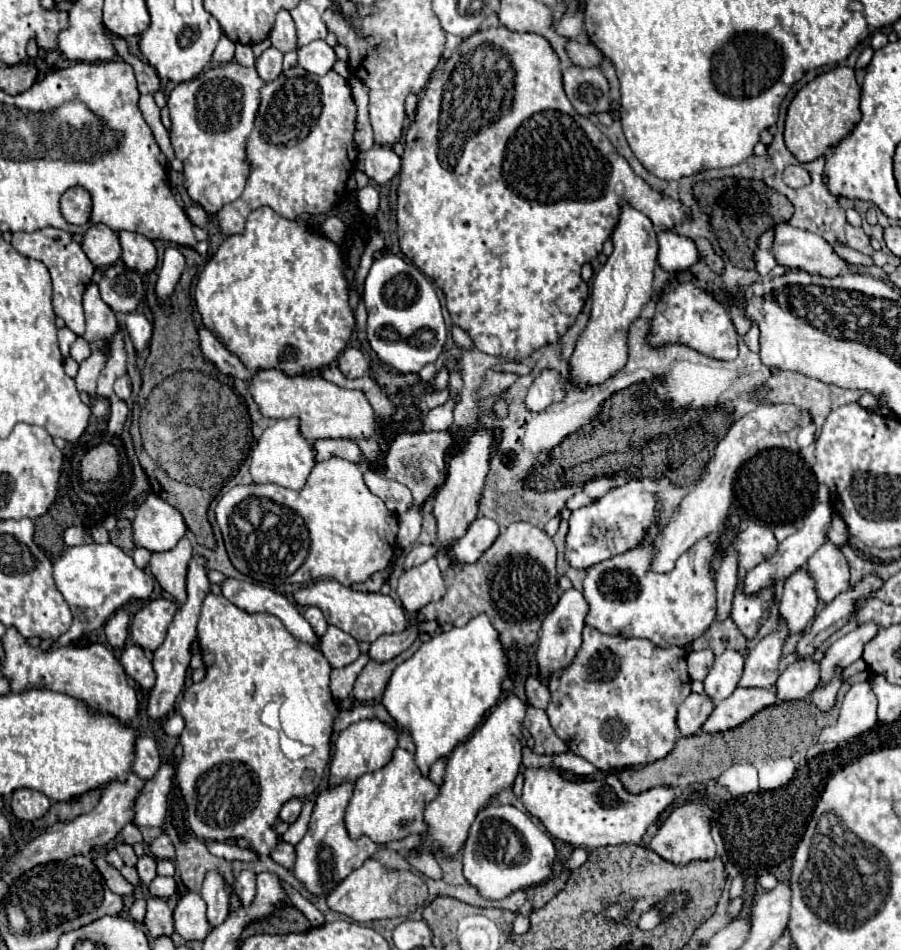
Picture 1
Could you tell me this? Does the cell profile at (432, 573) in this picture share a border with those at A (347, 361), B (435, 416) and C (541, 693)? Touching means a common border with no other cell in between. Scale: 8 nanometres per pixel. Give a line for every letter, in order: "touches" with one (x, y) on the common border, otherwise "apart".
A: apart
B: apart
C: apart

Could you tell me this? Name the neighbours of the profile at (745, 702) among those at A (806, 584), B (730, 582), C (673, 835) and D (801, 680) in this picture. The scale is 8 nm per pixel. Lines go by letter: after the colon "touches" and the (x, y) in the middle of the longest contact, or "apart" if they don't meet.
A: apart
B: apart
C: apart
D: touches (776, 693)

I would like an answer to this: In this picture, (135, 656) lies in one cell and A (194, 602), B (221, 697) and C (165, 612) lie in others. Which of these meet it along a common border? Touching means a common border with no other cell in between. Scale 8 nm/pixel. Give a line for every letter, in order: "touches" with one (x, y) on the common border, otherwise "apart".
A: touches (155, 676)
B: apart
C: touches (137, 645)

